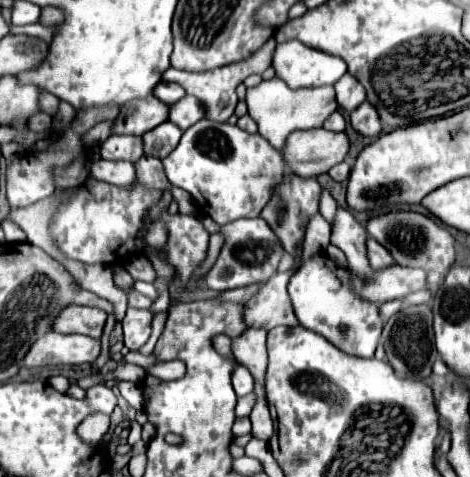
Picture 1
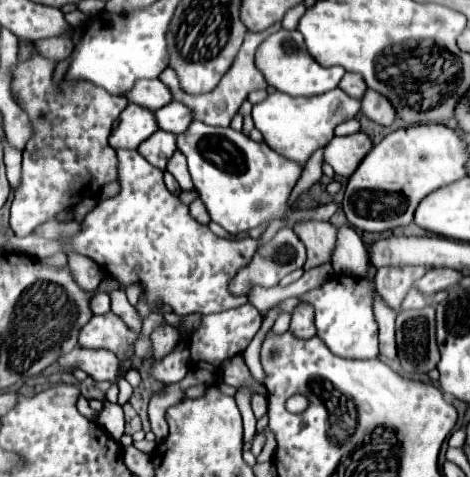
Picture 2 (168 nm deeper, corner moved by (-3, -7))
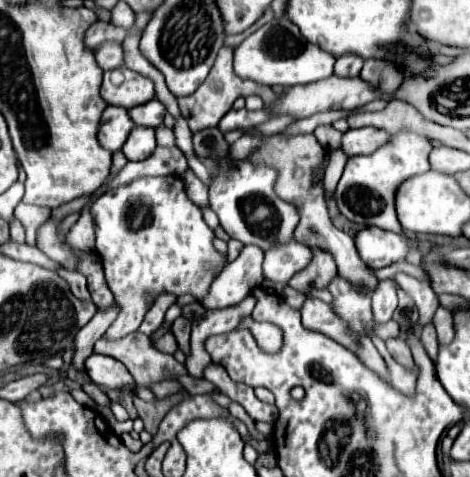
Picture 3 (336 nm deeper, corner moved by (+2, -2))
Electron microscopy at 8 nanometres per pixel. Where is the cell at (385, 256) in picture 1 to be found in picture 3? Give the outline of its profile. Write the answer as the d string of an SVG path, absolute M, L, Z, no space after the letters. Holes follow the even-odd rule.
M380 280L376 292L372 294L374 322L386 324L392 318L396 306L398 306L398 298L396 298L396 286L394 286L394 282Z

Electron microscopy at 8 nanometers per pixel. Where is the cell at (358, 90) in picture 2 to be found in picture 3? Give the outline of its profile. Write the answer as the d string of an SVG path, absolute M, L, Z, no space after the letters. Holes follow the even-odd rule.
M342 54L342 58L336 60L336 66L334 66L334 74L336 76L358 76L360 70L362 70L362 64L364 60L354 56L354 54Z

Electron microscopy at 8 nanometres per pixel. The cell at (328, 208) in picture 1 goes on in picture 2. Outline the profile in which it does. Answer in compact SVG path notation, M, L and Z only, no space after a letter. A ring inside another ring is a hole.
M353 227L337 229L335 251L331 253L331 267L339 275L363 277L367 273L367 267L369 267L367 251Z

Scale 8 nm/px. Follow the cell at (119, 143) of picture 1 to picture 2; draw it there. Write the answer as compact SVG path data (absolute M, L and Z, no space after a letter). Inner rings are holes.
M119 149L117 161L119 193L99 201L97 207L85 215L77 235L65 243L55 241L55 251L79 253L93 259L109 276L117 279L122 290L131 283L139 283L147 297L147 303L137 303L141 317L145 317L151 307L157 307L157 301L169 305L177 315L207 315L243 305L247 297L233 297L227 291L227 283L253 257L259 243L251 237L241 241L221 239L213 235L207 225L197 223L189 215L189 207L167 191L163 171L147 163L139 151Z

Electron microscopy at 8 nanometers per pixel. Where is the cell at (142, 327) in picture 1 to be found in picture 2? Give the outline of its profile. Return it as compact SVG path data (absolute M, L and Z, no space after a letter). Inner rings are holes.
M117 289L117 291L111 291L111 311L121 317L125 321L127 327L131 327L131 331L135 331L137 335L143 333L143 323L141 323L141 317L137 313L137 309L133 309L125 297L125 291Z

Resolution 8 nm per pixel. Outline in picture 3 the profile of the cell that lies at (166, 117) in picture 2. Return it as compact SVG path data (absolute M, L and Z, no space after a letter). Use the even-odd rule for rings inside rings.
M152 98L152 100L146 102L146 104L140 104L140 106L130 108L130 118L134 118L134 124L136 124L136 126L156 128L156 126L162 124L164 112L166 112L166 106L164 106L160 100Z

